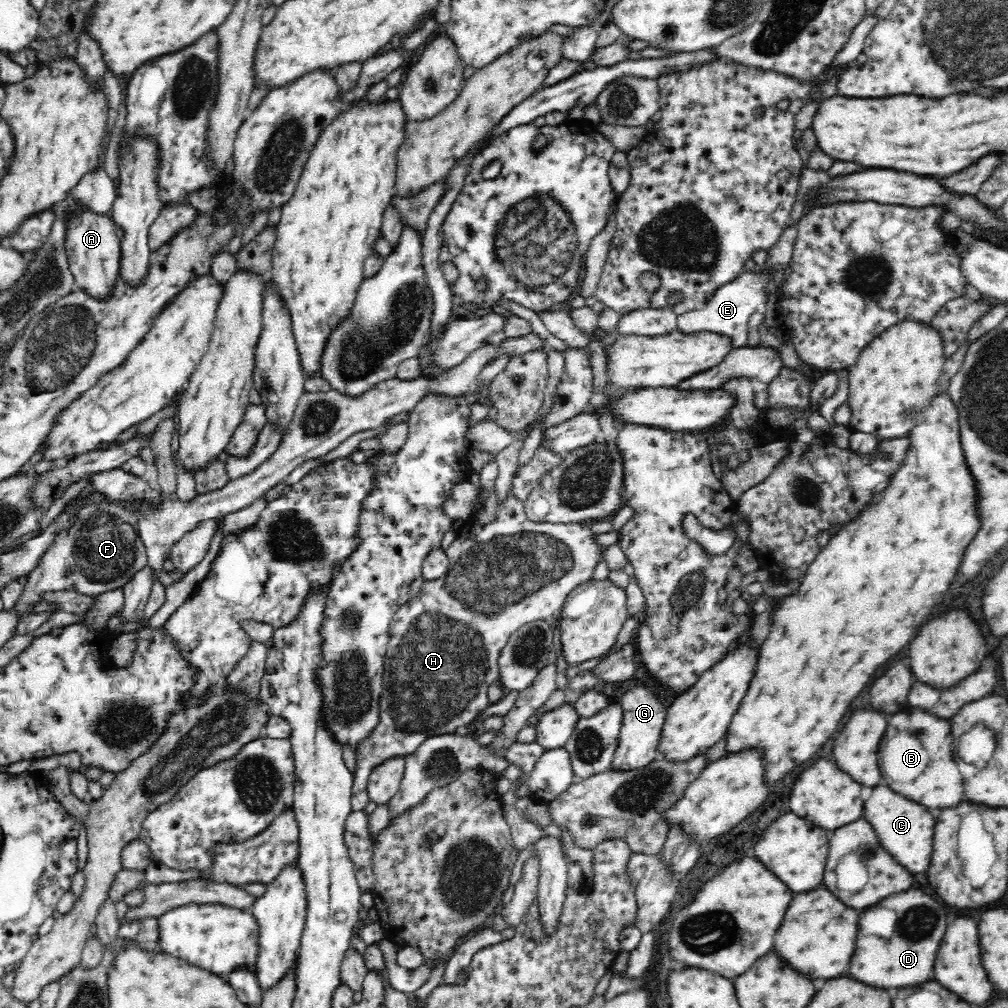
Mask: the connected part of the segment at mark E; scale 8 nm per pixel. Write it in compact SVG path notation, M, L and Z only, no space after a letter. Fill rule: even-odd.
M747 271L743 272L735 281L717 288L707 300L699 306L696 310L690 310L677 316L677 330L684 334L694 334L695 332L712 332L720 335L724 335L730 339L732 346L744 346L748 342L748 318L759 310L762 310L764 303L768 302L766 298L766 284L768 284L768 277L764 273L759 271Z

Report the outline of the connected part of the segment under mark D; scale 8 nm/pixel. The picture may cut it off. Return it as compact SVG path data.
M906 890L883 898L877 906L892 908L898 912L898 926L890 938L880 938L872 934L858 934L856 952L850 962L850 976L880 988L902 988L922 984L930 978L940 942L946 932L946 908L938 900L930 898L922 890Z

